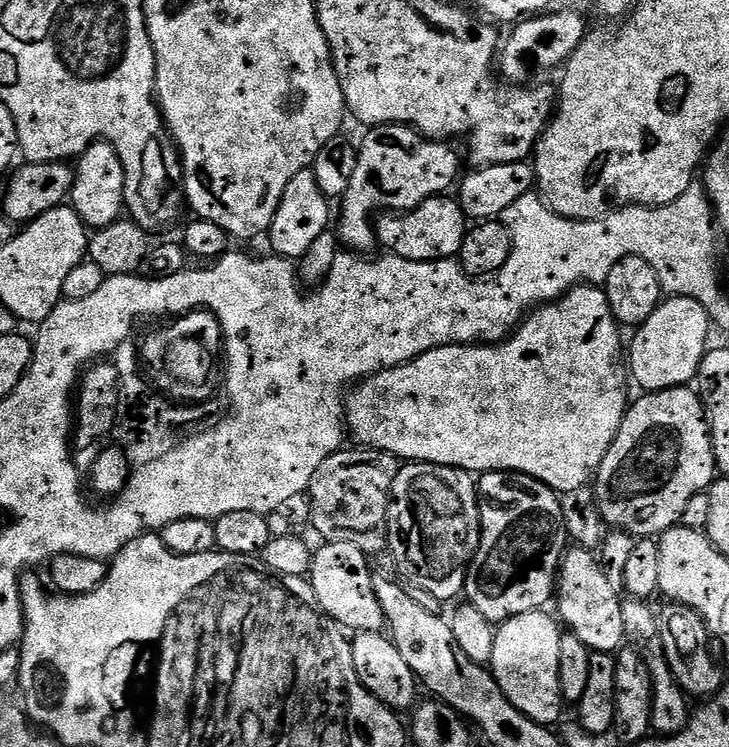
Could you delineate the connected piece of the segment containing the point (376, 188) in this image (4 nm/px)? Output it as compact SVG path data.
M378 124L365 132L368 133L364 141L358 144L358 166L354 166L350 186L339 201L339 243L357 254L371 253L371 248L377 247L374 227L377 213L383 210L388 214L403 214L432 196L447 193L448 187L452 183L453 187L461 175L460 160L462 164L461 153L459 156L451 143L428 140L406 124Z

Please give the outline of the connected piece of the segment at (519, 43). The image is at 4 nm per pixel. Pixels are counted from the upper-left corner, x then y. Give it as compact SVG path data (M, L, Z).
M564 8L561 12L549 10L531 18L525 18L515 25L516 28L503 41L498 52L498 72L507 83L513 86L524 86L535 74L536 68L540 72L548 72L551 68L559 69L568 63L572 52L584 41L586 27L584 20L576 12Z

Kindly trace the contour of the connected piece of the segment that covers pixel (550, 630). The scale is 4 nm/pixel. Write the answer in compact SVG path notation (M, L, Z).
M544 610L527 612L503 621L495 629L490 671L492 677L498 682L498 686L502 686L502 694L510 698L510 702L518 711L526 714L534 722L552 726L561 719L562 697L558 686L558 646L562 628L557 617L547 616L548 614Z

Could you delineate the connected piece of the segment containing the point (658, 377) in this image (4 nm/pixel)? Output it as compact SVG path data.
M685 296L663 299L654 314L633 333L634 338L628 344L626 360L635 385L637 382L640 390L647 393L689 385L708 350L709 330L712 330L712 323L705 307L696 299Z

